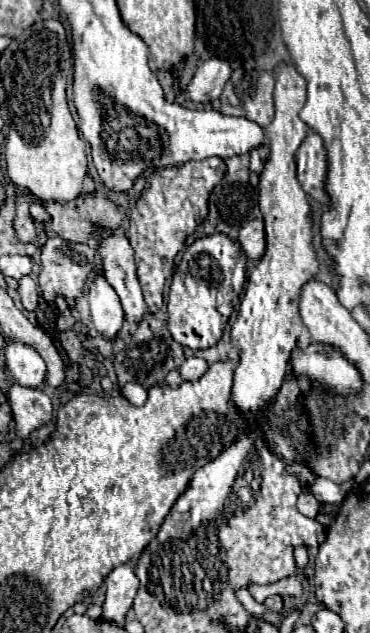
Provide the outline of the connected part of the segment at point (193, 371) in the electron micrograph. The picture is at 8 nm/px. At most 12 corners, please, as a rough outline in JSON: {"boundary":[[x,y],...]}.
{"boundary":[[199,356],[187,358],[179,374],[183,380],[199,380],[209,364]]}

